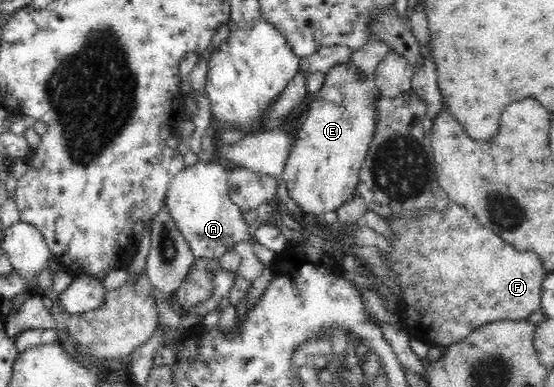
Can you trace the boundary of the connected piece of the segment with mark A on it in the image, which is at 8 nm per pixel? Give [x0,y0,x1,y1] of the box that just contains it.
[165,158,250,260]

